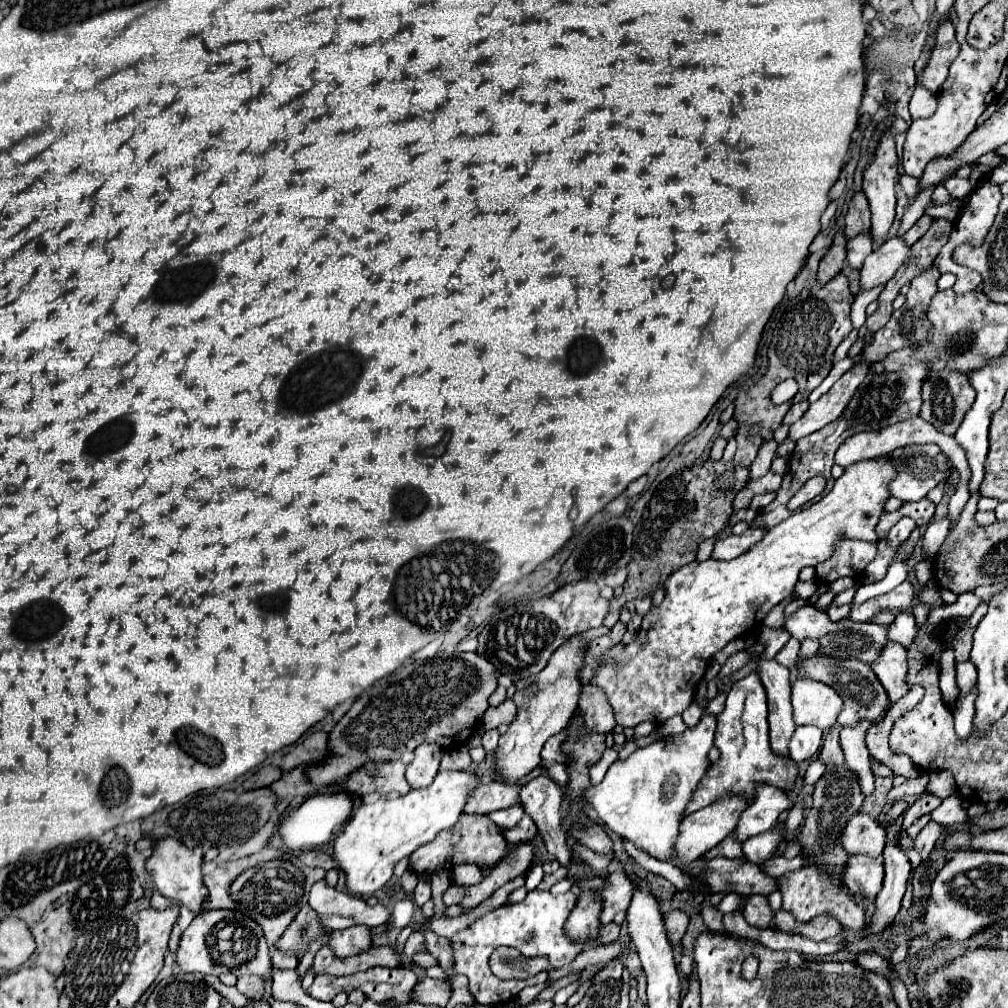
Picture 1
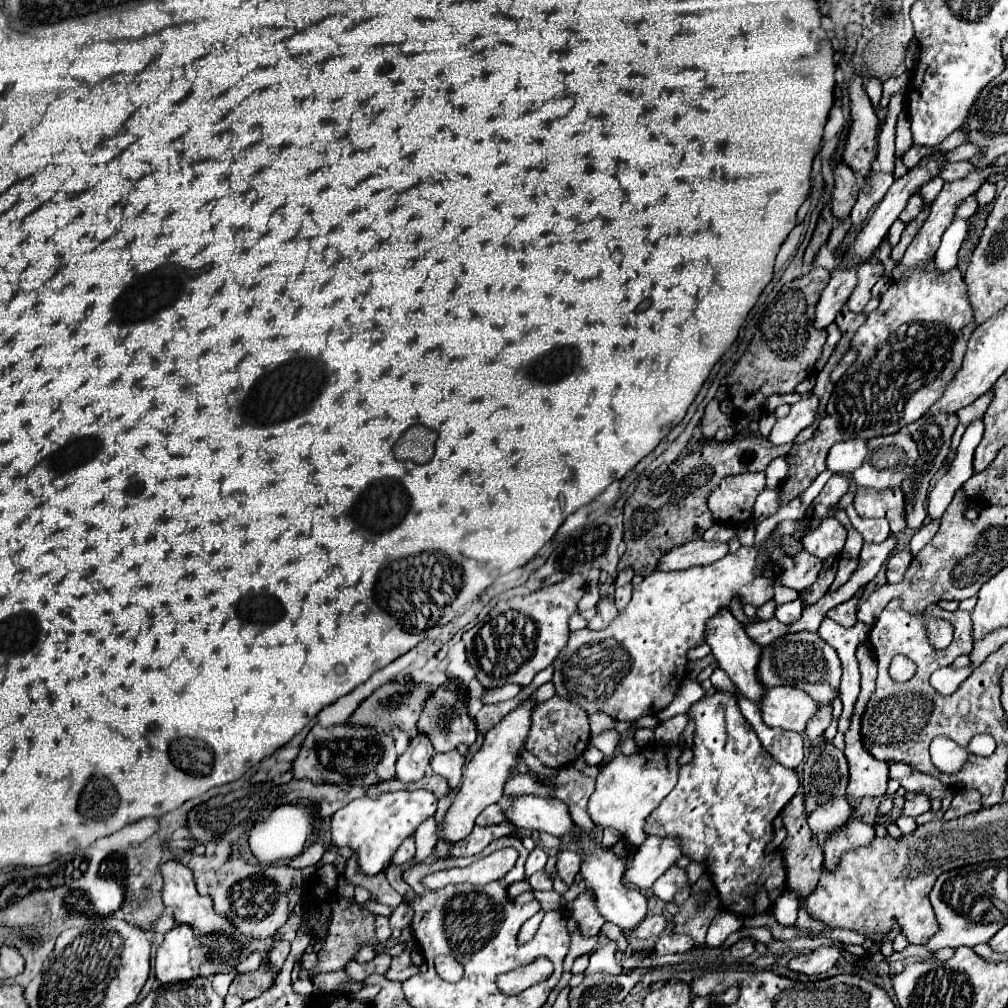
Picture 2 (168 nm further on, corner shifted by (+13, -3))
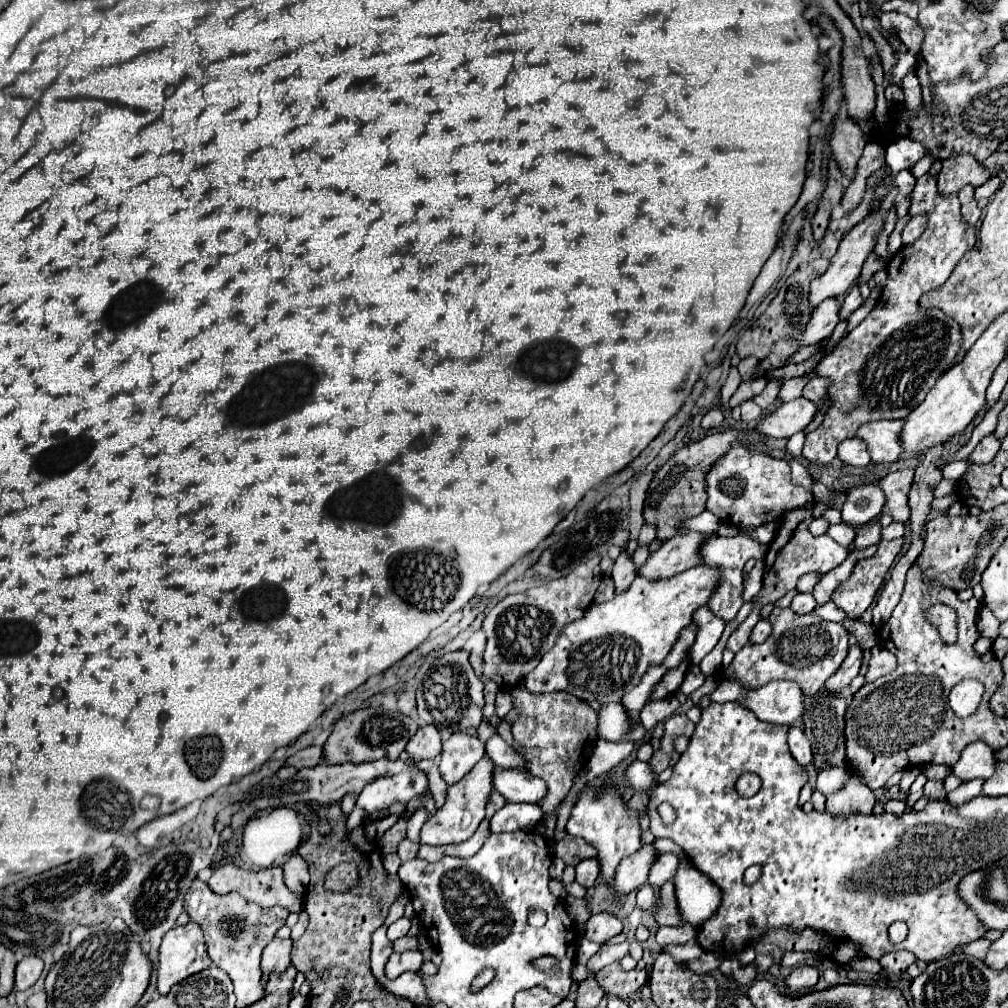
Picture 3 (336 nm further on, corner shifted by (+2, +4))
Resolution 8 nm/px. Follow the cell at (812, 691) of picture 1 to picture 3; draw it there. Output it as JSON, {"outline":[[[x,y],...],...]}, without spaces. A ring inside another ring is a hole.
{"outline":[[[773,680],[761,688],[749,690],[737,700],[759,720],[769,724],[791,724],[803,714],[803,692],[789,680]]]}

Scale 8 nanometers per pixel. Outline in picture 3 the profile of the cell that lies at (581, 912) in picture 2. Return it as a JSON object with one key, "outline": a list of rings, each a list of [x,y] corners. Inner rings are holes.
{"outline":[[[593,914],[585,924],[585,938],[597,944],[605,944],[609,938],[617,936],[623,930],[623,924],[619,918],[611,914]]]}

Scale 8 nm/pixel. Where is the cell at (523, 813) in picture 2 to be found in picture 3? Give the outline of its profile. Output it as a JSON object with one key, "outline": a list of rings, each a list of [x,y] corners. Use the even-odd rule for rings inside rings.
{"outline":[[[501,766],[493,768],[493,788],[501,792],[507,802],[531,802],[531,804],[537,804],[545,796],[545,790],[547,790],[541,778],[529,772],[519,772],[519,768],[501,768]]]}

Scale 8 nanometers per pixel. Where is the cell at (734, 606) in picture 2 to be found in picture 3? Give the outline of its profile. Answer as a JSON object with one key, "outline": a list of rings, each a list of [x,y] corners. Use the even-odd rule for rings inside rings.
{"outline":[[[773,608],[769,622],[773,624],[773,632],[771,636],[763,642],[763,644],[753,644],[753,646],[743,646],[733,662],[729,664],[729,668],[723,668],[723,678],[735,678],[739,680],[745,688],[759,688],[771,680],[795,680],[801,690],[805,694],[815,694],[819,692],[819,688],[825,684],[825,680],[829,676],[833,676],[837,672],[837,668],[843,664],[845,656],[847,656],[847,648],[849,648],[849,634],[841,624],[833,624],[827,620],[821,620],[817,614],[795,614],[789,608]]]}

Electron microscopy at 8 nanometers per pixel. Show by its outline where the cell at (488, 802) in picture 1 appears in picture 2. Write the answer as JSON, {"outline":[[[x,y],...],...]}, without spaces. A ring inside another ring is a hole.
{"outline":[[[440,775],[423,777],[418,783],[411,783],[409,785],[409,791],[414,791],[416,789],[430,789],[438,799],[442,799],[442,797],[446,797],[448,793],[456,791],[456,789],[452,789],[452,787],[446,783],[446,779],[442,779]]]}

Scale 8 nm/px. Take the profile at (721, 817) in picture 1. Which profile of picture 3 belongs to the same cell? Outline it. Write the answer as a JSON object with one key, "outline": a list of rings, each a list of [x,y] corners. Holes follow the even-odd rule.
{"outline":[[[645,844],[641,852],[635,852],[633,856],[621,860],[621,864],[615,870],[615,878],[611,882],[613,896],[623,898],[629,892],[641,888],[649,878],[649,870],[651,870],[651,864],[655,862],[655,856],[657,852],[653,850],[653,846]]]}

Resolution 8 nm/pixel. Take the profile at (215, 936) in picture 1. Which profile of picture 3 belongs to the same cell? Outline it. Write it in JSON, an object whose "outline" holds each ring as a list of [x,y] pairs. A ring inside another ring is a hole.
{"outline":[[[195,922],[171,928],[159,948],[157,992],[167,994],[171,986],[211,966],[203,932]]]}

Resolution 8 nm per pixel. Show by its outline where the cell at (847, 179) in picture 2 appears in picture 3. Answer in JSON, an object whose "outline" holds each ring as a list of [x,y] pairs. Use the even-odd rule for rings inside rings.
{"outline":[[[835,114],[831,148],[833,148],[833,156],[835,156],[837,164],[845,172],[847,180],[851,180],[855,174],[857,160],[861,158],[863,148],[865,148],[863,128],[857,122],[853,122],[851,118],[843,120],[843,118],[839,118],[839,114]]]}

